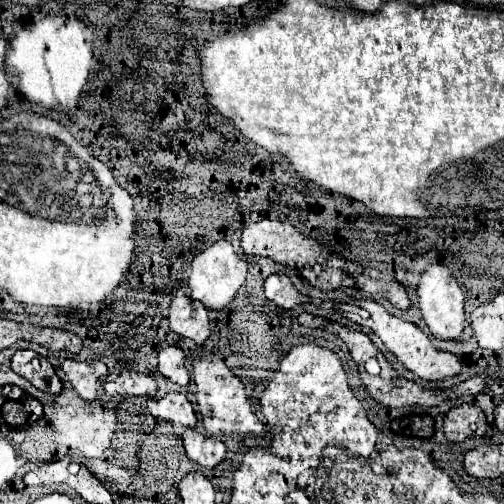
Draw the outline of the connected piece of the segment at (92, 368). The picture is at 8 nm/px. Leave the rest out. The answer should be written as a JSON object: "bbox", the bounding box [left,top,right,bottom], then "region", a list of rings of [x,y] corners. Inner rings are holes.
{"bbox":[61,360,107,404],"region":[[[65,360],[61,364],[69,384],[73,390],[87,402],[91,404],[95,400],[95,386],[101,380],[101,376],[107,374],[107,368],[97,362],[97,360],[87,360],[87,362],[77,362],[77,360]]]}

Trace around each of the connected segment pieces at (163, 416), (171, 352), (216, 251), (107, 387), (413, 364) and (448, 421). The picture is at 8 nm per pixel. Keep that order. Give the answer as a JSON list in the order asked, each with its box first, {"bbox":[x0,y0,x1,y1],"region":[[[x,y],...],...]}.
[{"bbox":[147,392,197,428],"region":[[[173,392],[161,400],[149,400],[147,404],[149,404],[149,412],[159,420],[177,422],[187,428],[195,428],[197,424],[197,416],[193,412],[191,402],[185,398],[185,394]]]},{"bbox":[159,346,189,386],"region":[[[169,346],[159,352],[159,372],[179,386],[187,386],[189,372],[185,368],[185,354],[177,346]]]},{"bbox":[189,240,247,310],"region":[[[219,240],[213,246],[199,252],[191,264],[191,276],[189,276],[191,298],[205,304],[205,308],[209,310],[227,310],[237,290],[243,286],[245,276],[247,276],[247,262],[235,254],[233,246],[227,240]]]},{"bbox":[103,372,157,396],"region":[[[125,372],[120,374],[114,381],[103,384],[105,392],[110,396],[149,396],[156,394],[157,383],[149,374],[139,372]]]},{"bbox":[359,300,461,382],"region":[[[359,300],[359,326],[371,328],[371,332],[375,332],[381,342],[387,346],[387,350],[391,354],[397,356],[397,360],[405,366],[405,370],[411,370],[415,376],[429,380],[429,382],[437,382],[443,380],[447,376],[457,376],[461,372],[461,360],[455,354],[449,352],[439,352],[431,346],[429,338],[423,334],[421,328],[417,328],[411,322],[405,322],[401,318],[391,316],[381,304],[371,302],[371,300]]]},{"bbox":[445,404,487,442],"region":[[[463,404],[445,414],[445,438],[451,442],[463,442],[467,438],[483,438],[487,432],[487,420],[479,406]]]}]

